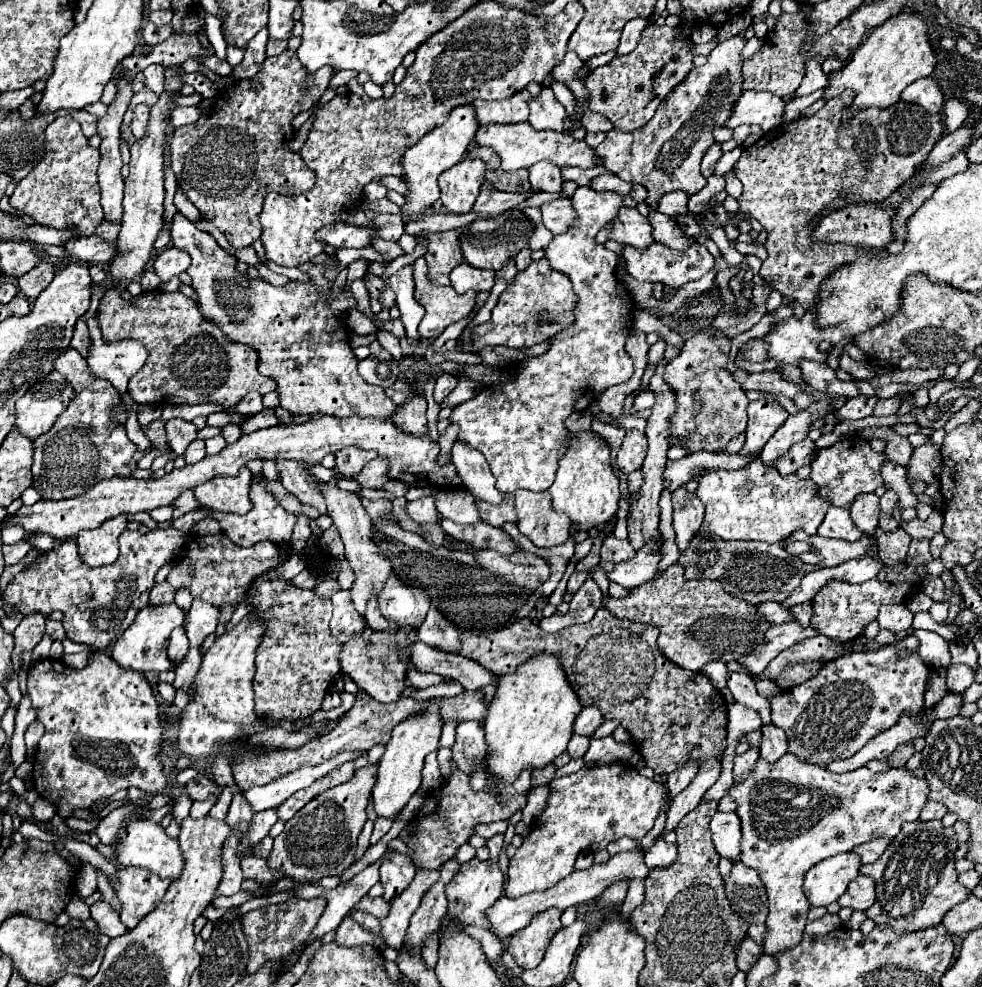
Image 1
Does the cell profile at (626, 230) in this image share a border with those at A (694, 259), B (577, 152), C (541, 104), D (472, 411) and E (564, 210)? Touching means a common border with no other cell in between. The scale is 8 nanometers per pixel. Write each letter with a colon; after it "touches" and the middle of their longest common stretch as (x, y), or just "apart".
A: touches (640, 249)
B: apart
C: apart
D: touches (617, 214)
E: apart

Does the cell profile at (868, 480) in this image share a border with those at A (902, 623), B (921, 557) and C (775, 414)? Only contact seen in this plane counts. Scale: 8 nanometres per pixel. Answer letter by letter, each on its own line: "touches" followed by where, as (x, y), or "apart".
A: apart
B: apart
C: apart

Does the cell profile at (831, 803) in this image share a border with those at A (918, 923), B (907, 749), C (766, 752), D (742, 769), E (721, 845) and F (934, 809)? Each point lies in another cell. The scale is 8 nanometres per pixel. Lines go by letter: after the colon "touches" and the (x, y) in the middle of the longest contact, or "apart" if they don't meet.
A: touches (903, 826)
B: touches (897, 767)
C: touches (774, 761)
D: touches (749, 772)
E: touches (741, 834)
F: touches (921, 808)

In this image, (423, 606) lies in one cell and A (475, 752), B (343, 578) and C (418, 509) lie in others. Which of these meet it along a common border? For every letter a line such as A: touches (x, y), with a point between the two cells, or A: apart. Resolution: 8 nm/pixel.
A: apart
B: apart
C: apart

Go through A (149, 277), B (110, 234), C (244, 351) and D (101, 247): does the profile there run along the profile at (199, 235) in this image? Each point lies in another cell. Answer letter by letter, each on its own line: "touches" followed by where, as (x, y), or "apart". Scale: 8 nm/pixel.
A: apart
B: apart
C: touches (237, 341)
D: apart

